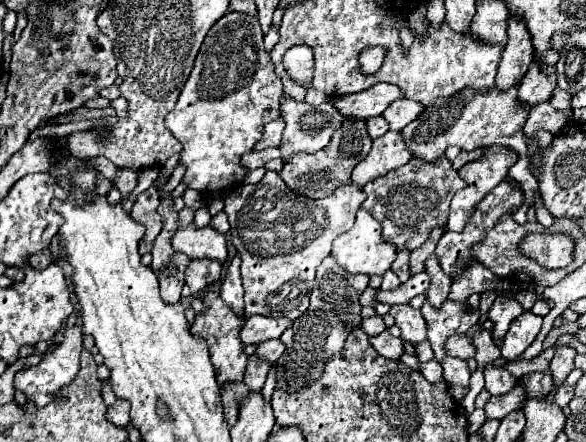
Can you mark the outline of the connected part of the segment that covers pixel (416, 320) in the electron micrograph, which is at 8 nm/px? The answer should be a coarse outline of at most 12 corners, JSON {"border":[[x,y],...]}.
{"border":[[392,306],[390,314],[402,340],[426,340],[426,322],[412,306]]}

